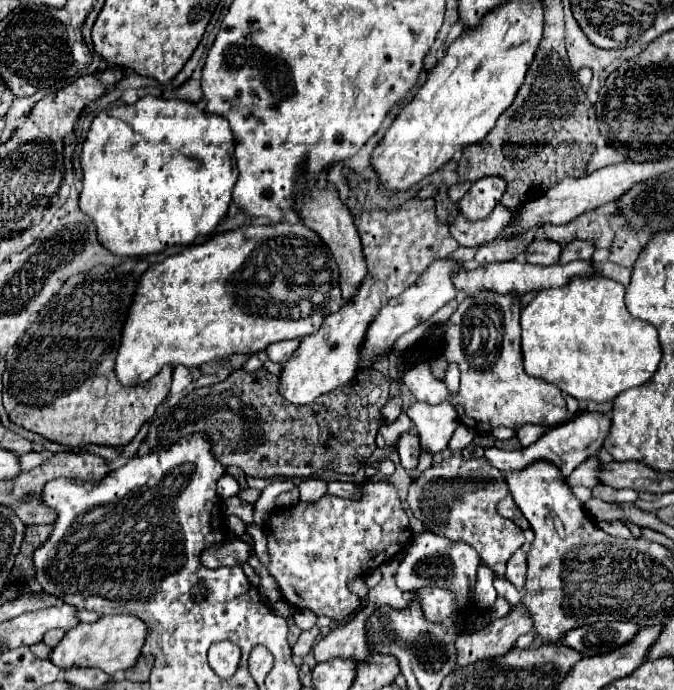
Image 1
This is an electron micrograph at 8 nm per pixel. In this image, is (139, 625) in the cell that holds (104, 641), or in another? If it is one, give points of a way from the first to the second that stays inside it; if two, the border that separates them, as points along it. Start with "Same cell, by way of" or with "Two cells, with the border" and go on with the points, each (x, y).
Same cell, by way of (118, 634)

